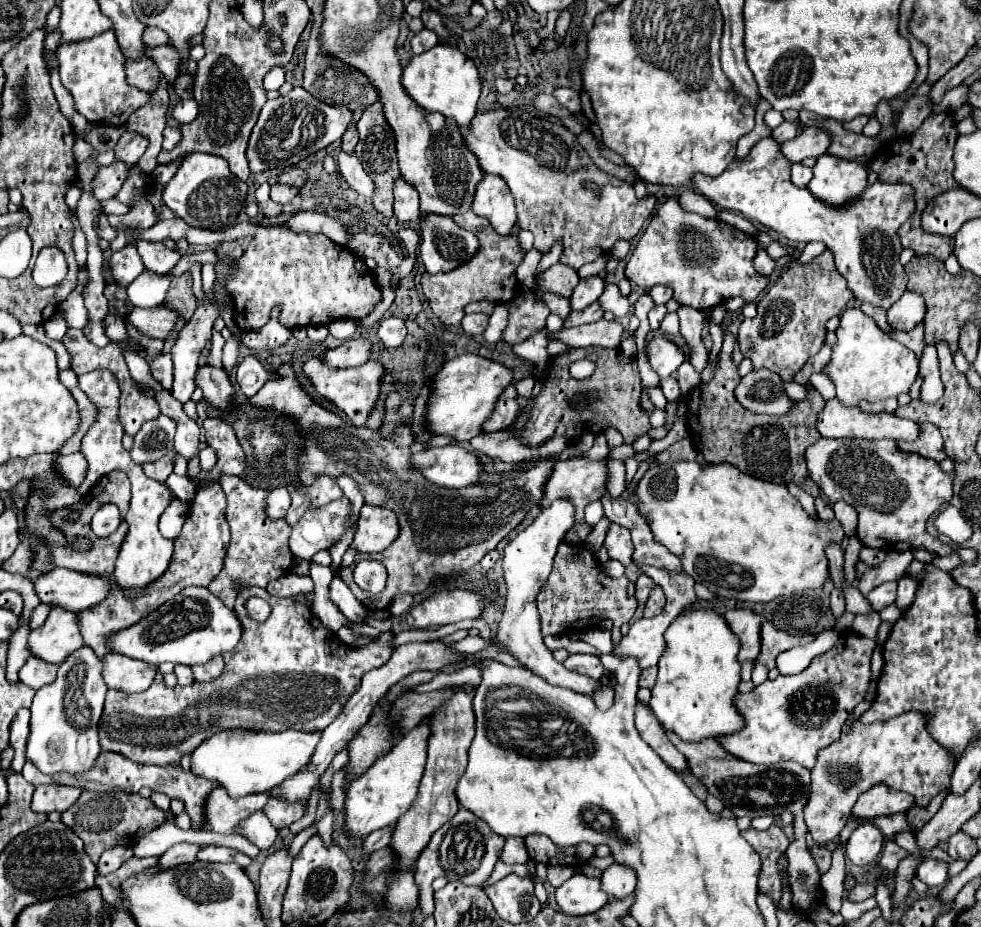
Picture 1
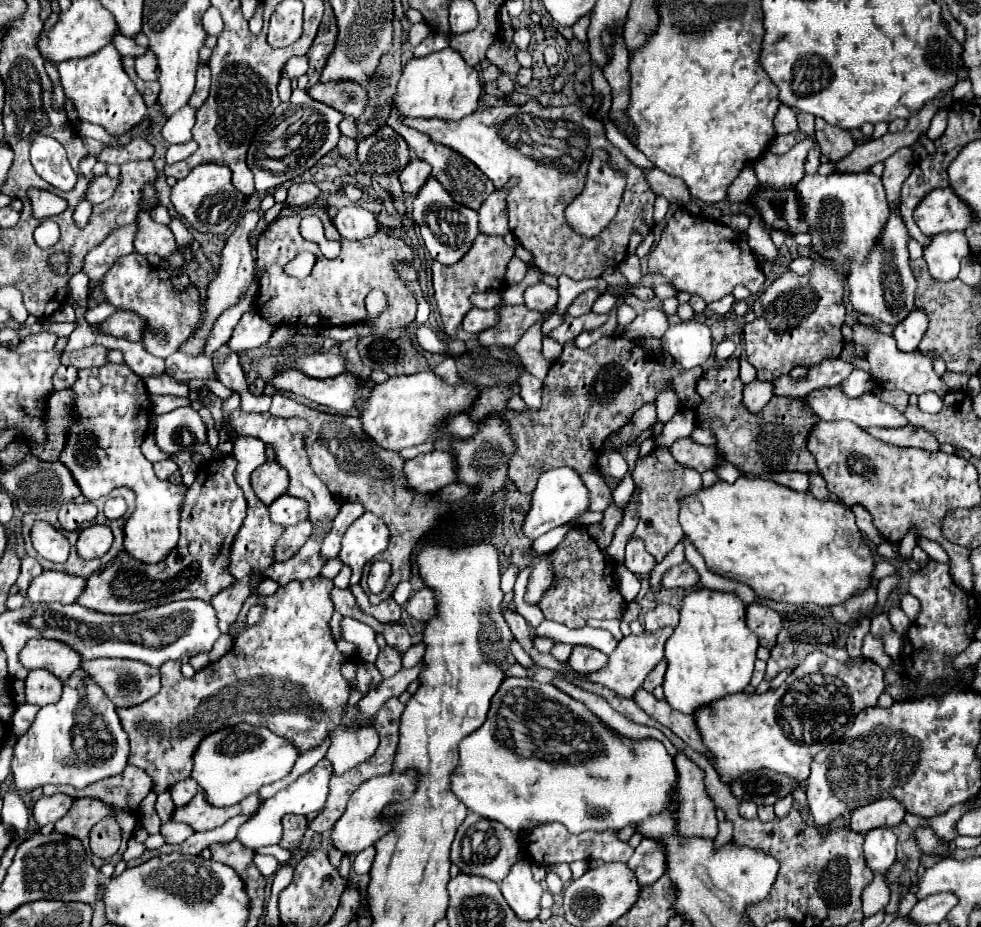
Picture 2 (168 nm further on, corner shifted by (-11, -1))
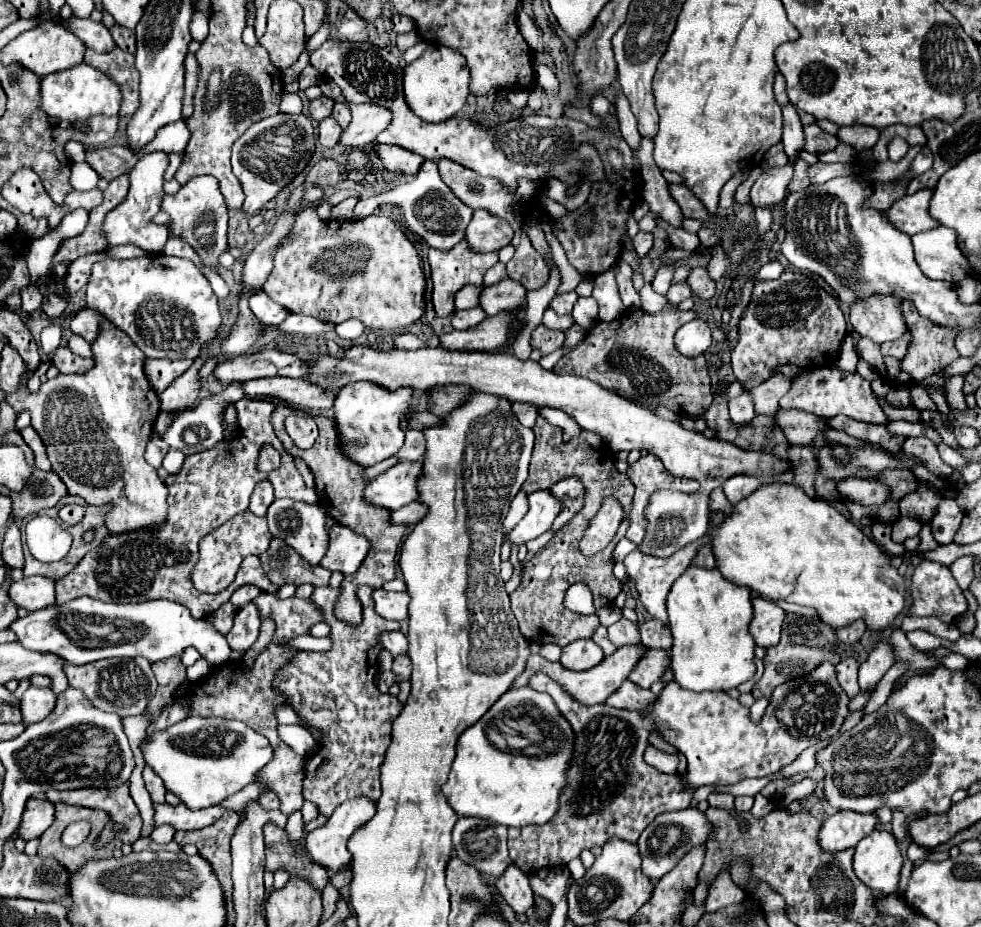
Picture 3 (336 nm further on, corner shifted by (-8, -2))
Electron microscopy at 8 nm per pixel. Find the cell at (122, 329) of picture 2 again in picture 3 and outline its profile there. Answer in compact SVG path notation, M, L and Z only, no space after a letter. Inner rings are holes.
M83 307L75 319L71 321L71 331L75 335L81 335L87 343L93 343L97 339L97 331L101 331L101 325L105 321L105 315L97 313L95 309Z

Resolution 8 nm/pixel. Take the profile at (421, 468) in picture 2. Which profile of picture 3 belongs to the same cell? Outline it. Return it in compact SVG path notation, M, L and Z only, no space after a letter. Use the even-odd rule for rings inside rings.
M401 461L369 481L365 489L365 499L371 505L395 511L411 501L417 501L419 479L421 461Z

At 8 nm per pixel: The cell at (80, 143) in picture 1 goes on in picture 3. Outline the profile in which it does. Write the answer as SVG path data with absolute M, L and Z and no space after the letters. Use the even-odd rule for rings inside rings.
M75 163L73 169L71 169L71 185L73 189L77 191L89 191L89 189L95 189L97 187L97 173L87 165L87 163Z

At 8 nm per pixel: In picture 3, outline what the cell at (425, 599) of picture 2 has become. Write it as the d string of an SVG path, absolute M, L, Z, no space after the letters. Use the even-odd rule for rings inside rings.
M375 589L373 593L375 611L385 619L395 621L407 621L407 609L409 609L409 593L391 593L385 589Z

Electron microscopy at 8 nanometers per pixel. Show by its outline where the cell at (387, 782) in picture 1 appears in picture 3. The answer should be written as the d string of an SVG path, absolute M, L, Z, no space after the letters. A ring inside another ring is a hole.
M353 797L349 801L343 801L323 827L317 827L315 831L307 833L305 845L307 845L307 855L311 857L311 861L327 867L329 871L339 871L339 869L347 867L351 863L347 841L353 835L353 831L359 829L361 825L365 825L373 815L375 815L375 803L369 801L367 797Z

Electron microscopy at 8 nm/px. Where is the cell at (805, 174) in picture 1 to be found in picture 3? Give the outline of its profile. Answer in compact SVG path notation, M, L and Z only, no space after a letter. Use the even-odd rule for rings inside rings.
M789 103L783 107L783 145L785 145L785 153L791 161L799 159L799 153L803 151L805 145L805 133L803 133L803 123L799 121L799 115L795 111L795 107Z

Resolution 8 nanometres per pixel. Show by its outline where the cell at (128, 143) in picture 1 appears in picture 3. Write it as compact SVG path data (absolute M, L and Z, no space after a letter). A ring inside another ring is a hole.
M97 147L87 151L87 163L107 181L125 175L139 161L139 155L131 153L127 147Z

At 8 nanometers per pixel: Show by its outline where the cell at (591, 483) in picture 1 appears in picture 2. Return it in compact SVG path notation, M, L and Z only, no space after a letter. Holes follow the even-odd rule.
M554 468L552 472L544 472L544 476L540 476L536 490L532 492L530 510L526 514L522 530L530 540L536 540L538 536L574 520L586 510L588 510L588 490L584 490L578 472L572 472L572 468Z

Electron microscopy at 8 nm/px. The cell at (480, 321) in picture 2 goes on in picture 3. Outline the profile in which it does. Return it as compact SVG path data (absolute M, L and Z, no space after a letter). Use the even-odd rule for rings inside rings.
M481 307L467 309L467 311L455 311L451 317L451 325L453 325L453 329L471 329L471 327L479 325L485 317L487 315Z

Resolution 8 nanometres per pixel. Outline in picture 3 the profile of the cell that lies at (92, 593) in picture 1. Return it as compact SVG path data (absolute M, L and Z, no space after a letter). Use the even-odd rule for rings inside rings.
M23 577L21 581L13 581L9 587L9 597L17 607L27 611L37 611L55 603L55 581L51 577Z

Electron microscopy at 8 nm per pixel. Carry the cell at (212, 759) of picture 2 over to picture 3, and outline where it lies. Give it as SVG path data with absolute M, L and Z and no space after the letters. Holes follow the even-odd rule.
M187 717L163 733L155 733L149 743L143 741L141 745L145 761L153 767L153 771L163 779L165 787L181 797L181 801L189 809L203 809L209 805L219 805L229 795L241 791L245 785L255 783L259 771L273 759L273 747L265 737L255 733L241 721L227 721L227 719L199 719Z

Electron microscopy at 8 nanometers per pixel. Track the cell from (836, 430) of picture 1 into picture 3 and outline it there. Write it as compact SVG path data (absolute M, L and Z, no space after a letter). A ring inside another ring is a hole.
M835 367L811 369L807 373L803 373L801 377L793 379L793 387L781 399L779 405L781 405L781 409L801 409L801 411L819 415L823 419L829 419L835 415L847 415L855 421L865 421L865 423L879 423L879 425L889 423L889 417L885 415L883 407L879 405L877 397L873 395L869 381L857 373L843 373Z

